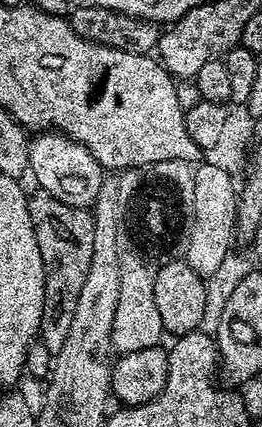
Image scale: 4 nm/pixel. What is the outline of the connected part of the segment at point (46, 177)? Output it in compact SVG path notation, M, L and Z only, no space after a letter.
M55 130L41 131L29 139L28 172L30 176L33 176L40 183L37 185L43 191L49 192L51 196L56 196L58 202L66 202L66 206L86 209L91 209L92 203L98 198L98 190L102 186L102 182L106 179L105 168L97 162L94 154L90 154L90 150L86 150L86 146L74 142L69 136L65 136L63 132L57 132Z

